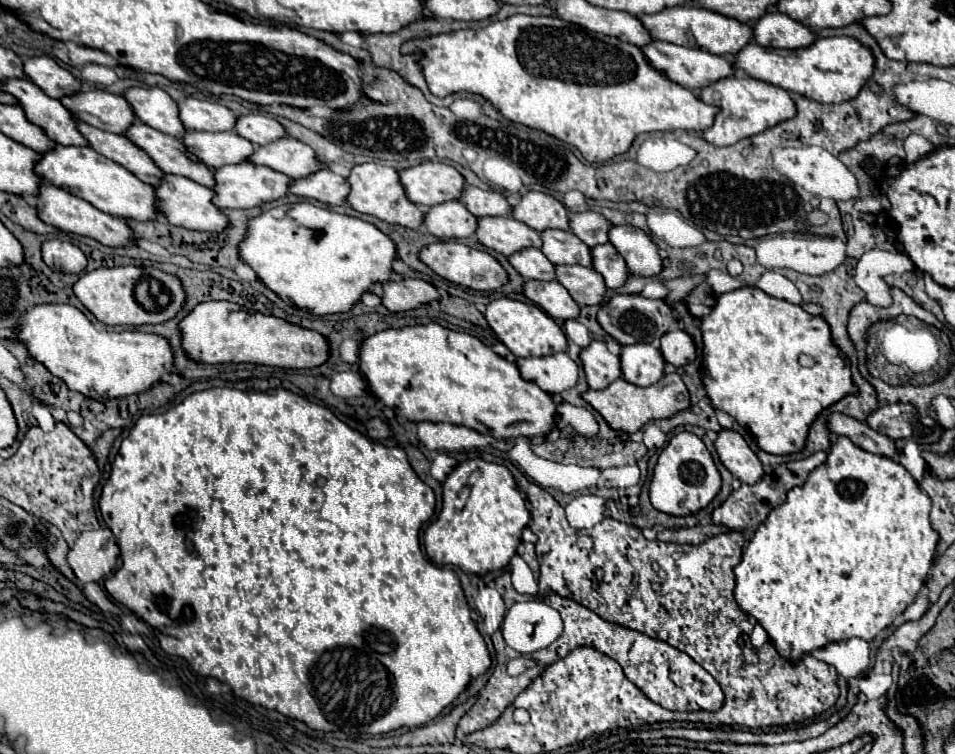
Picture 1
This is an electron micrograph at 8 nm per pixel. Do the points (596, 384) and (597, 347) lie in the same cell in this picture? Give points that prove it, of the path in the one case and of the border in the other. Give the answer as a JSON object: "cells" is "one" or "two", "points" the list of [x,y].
{"cells":"one","points":[[588,369]]}

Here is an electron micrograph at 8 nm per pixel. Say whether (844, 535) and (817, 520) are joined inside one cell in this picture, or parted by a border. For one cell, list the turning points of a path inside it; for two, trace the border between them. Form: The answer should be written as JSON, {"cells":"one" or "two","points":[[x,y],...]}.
{"cells":"one","points":[[827,522]]}

